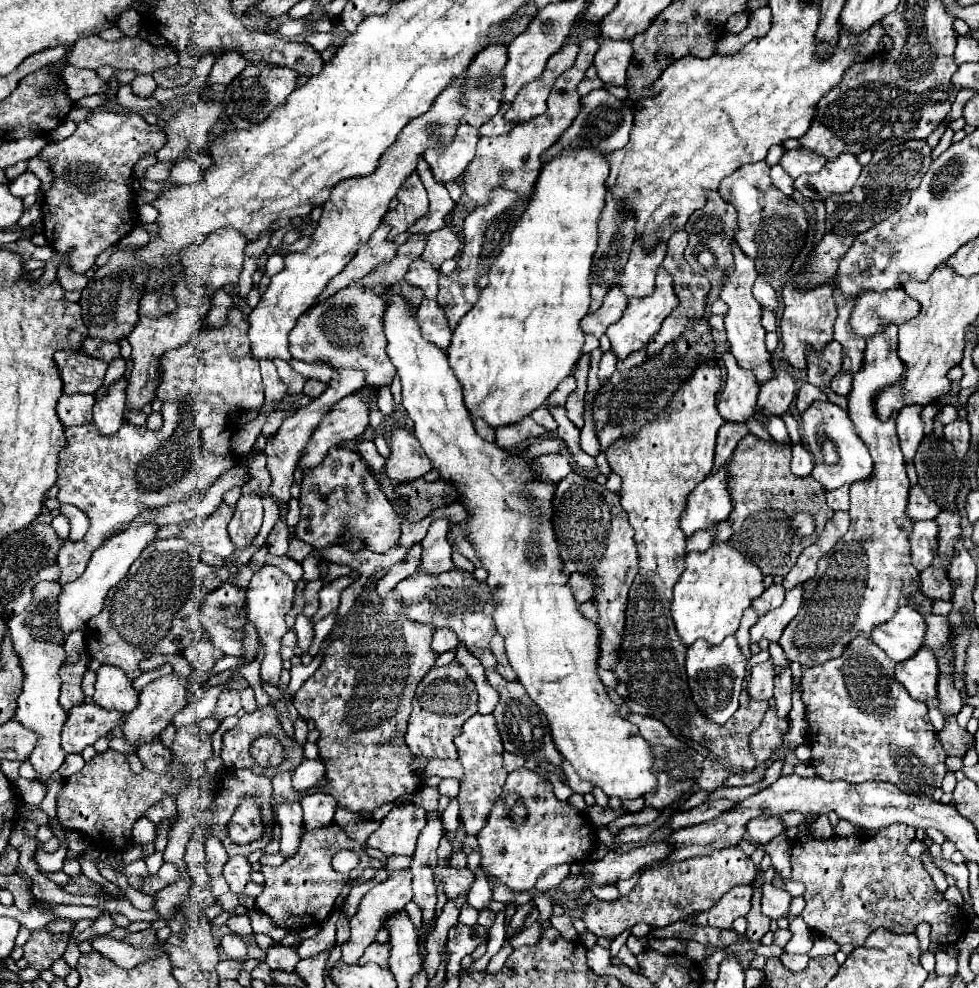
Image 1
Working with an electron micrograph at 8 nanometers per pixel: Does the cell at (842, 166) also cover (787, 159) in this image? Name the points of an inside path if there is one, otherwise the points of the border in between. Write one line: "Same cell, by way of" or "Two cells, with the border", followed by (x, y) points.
Two cells, with the border (795, 179), (798, 179), (802, 174), (818, 173), (826, 165), (826, 162), (828, 160)

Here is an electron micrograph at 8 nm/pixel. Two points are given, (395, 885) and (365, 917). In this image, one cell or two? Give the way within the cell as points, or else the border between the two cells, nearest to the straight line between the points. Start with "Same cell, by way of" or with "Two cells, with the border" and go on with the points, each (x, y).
Same cell, by way of (381, 899)

